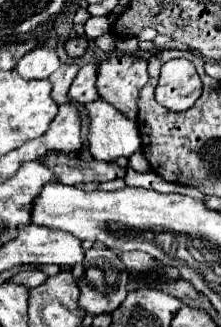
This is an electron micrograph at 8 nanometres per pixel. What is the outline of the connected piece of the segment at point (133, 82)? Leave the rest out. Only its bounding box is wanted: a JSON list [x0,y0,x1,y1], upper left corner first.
[96,56,146,118]

